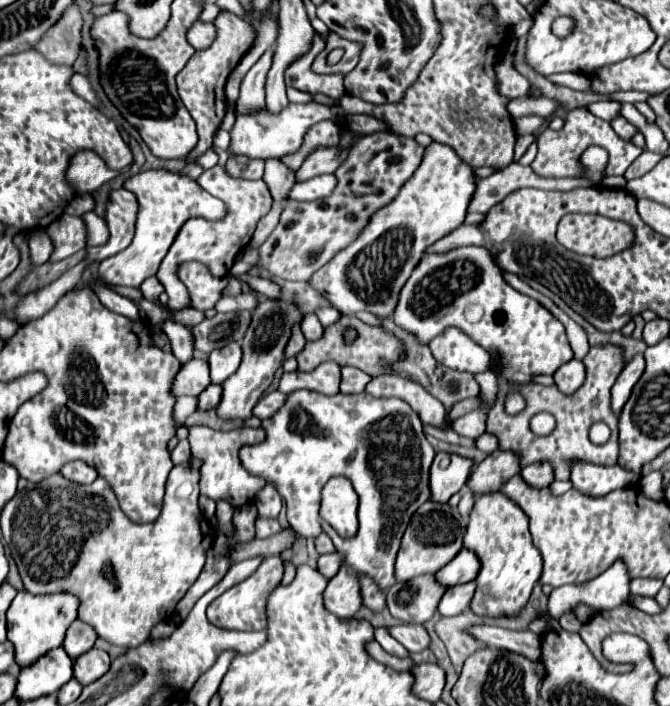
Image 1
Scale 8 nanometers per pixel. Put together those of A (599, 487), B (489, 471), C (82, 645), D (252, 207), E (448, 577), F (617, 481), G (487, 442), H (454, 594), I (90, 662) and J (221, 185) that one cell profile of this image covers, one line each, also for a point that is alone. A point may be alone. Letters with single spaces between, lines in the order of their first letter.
A F
B
C
D J
E
G
H
I

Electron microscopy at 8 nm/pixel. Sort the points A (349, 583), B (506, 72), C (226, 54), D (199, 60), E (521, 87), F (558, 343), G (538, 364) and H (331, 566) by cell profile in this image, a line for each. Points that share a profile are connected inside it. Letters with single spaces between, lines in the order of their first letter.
A
B E
C D
F G
H

